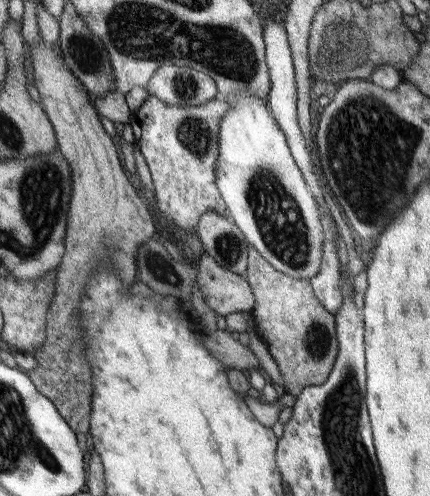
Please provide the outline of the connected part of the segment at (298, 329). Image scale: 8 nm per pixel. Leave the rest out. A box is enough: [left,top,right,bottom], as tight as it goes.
[245,244,339,399]

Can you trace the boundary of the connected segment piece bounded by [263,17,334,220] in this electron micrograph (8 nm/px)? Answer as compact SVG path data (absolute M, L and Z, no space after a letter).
M270 17L265 20L264 25L264 43L266 43L266 64L268 65L268 70L270 71L270 93L268 93L268 103L270 106L270 111L272 112L272 117L274 121L278 123L278 127L285 133L286 141L288 141L288 147L290 147L290 153L296 161L296 165L304 179L306 179L306 186L310 189L314 200L321 213L328 215L330 219L334 220L334 216L330 212L328 206L326 206L326 200L324 200L324 194L322 194L322 188L316 180L316 176L312 174L312 164L310 164L310 156L308 156L308 150L306 150L306 142L304 142L304 136L302 136L302 130L298 128L298 110L297 102L298 96L296 96L296 78L295 78L295 68L293 65L293 58L291 54L291 48L289 45L289 40L285 26L276 22L274 18Z

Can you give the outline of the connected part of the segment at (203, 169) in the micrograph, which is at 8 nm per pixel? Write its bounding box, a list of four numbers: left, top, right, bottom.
[129,95,233,230]

